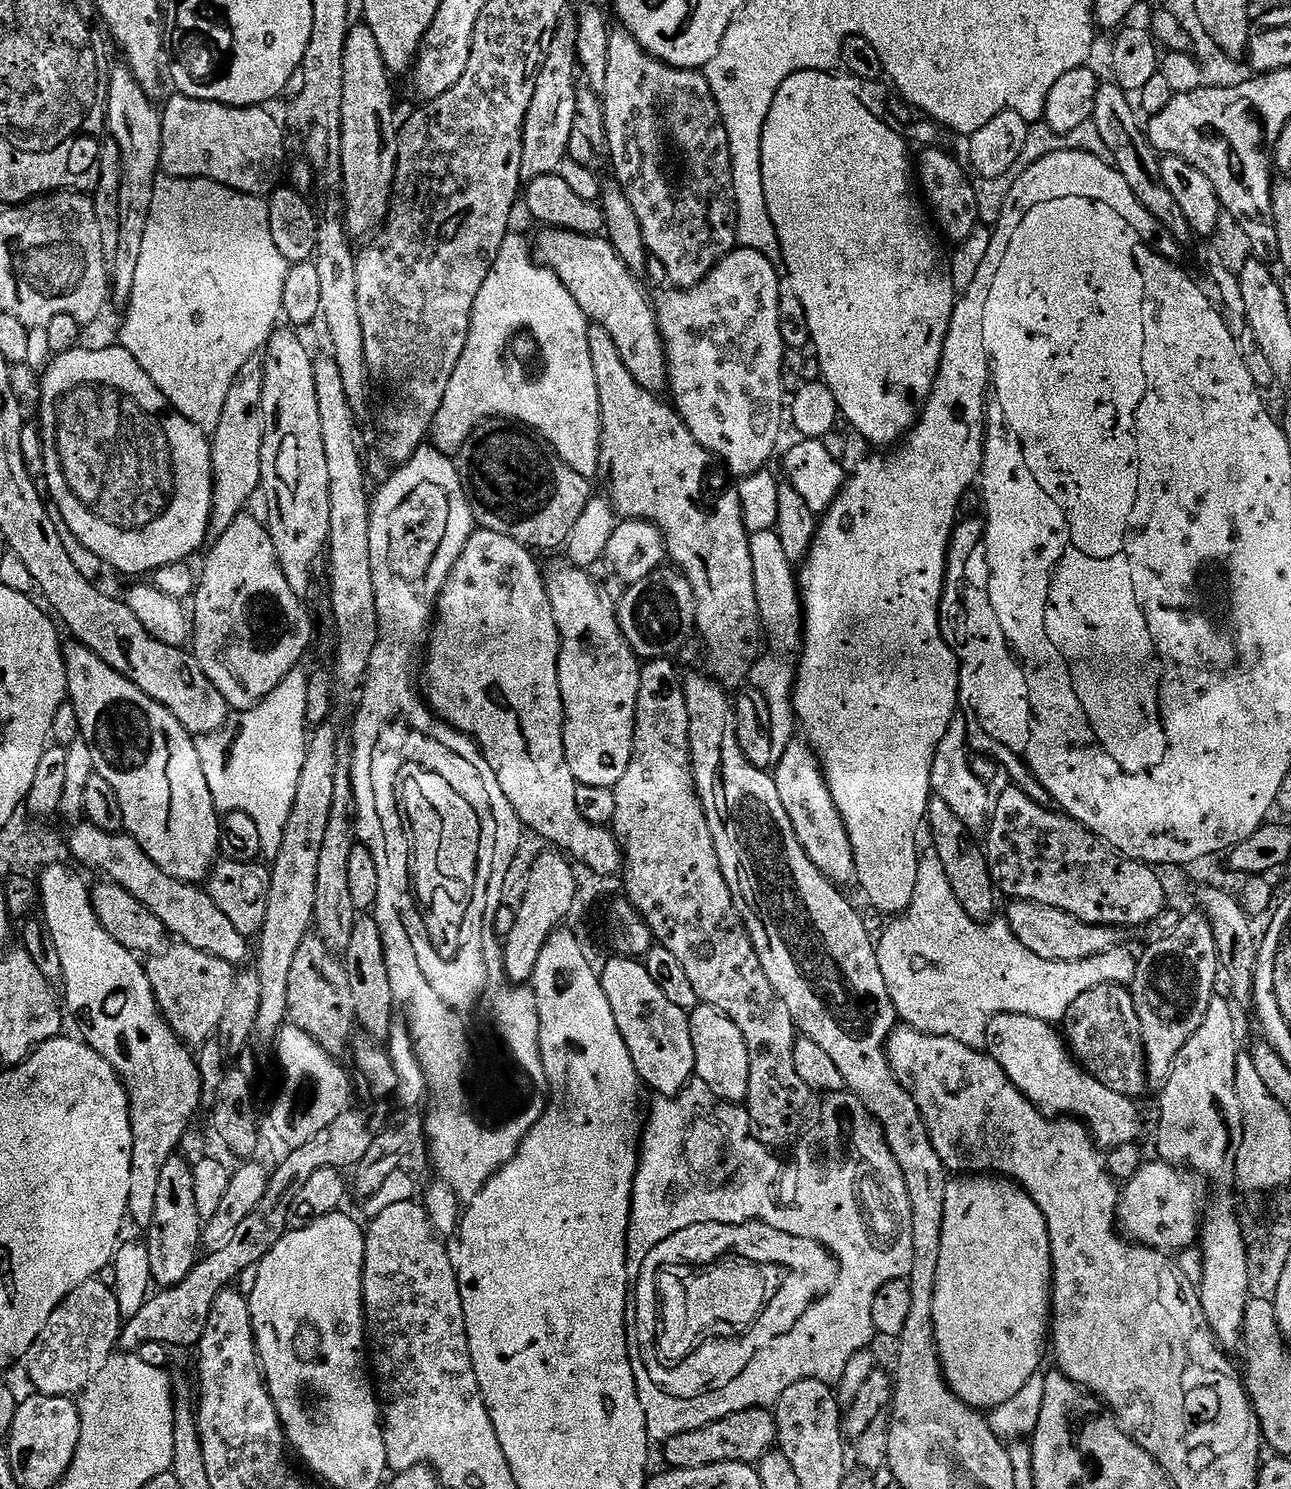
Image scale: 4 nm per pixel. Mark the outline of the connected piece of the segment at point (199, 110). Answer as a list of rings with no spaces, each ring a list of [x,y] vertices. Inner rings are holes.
[[[175,95],[162,108],[160,166],[165,173],[175,173],[177,164],[181,177],[213,180],[246,196],[264,198],[276,191],[284,172],[284,132],[267,107],[231,108]]]

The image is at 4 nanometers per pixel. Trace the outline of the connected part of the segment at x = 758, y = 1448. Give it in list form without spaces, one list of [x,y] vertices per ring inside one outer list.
[[[748,1408],[745,1412],[735,1412],[713,1424],[702,1426],[698,1430],[690,1430],[678,1434],[674,1438],[663,1441],[665,1465],[668,1468],[697,1468],[698,1466],[714,1466],[722,1462],[738,1462],[739,1464],[759,1465],[763,1456],[777,1447],[776,1418],[768,1408]]]

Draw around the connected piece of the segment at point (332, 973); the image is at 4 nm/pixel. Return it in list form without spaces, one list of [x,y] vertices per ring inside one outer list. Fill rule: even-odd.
[[[306,950],[297,952],[290,968],[287,990],[287,1019],[295,1027],[303,1029],[312,1039],[319,1042],[324,1051],[337,1054],[344,1048],[348,1035],[356,1026],[354,994],[349,989],[347,976],[340,971],[339,961],[331,954],[312,954]],[[336,959],[336,961],[334,960]]]

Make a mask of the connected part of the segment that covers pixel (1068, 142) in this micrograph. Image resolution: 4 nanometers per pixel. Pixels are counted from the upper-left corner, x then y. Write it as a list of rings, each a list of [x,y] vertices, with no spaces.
[[[1093,119],[1087,120],[1082,126],[1078,126],[1076,130],[1068,134],[1056,134],[1043,121],[1035,121],[1029,125],[1023,151],[1020,152],[1018,160],[1014,162],[1010,170],[1006,171],[1002,177],[996,179],[984,179],[979,176],[973,179],[979,223],[983,227],[994,228],[998,222],[998,218],[1001,216],[1002,206],[1005,205],[1006,198],[1012,193],[1014,183],[1018,182],[1019,178],[1022,178],[1022,175],[1026,174],[1027,170],[1030,170],[1035,162],[1041,161],[1042,158],[1048,157],[1052,153],[1064,151],[1094,153],[1100,161],[1115,165],[1115,156],[1110,152],[1108,146],[1106,146]]]

